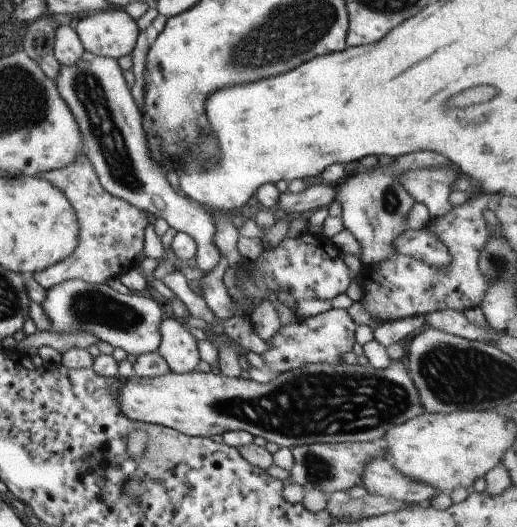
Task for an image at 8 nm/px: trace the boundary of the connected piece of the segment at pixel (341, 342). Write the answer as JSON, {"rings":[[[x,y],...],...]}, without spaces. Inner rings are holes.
{"rings":[[[333,308],[311,317],[297,318],[295,324],[284,326],[283,328],[280,326],[280,334],[273,336],[267,341],[272,340],[274,346],[262,354],[266,360],[265,366],[278,373],[312,363],[328,363],[336,366],[338,363],[342,363],[338,356],[350,351],[352,344],[355,342],[355,327],[355,322],[346,309]]]}

